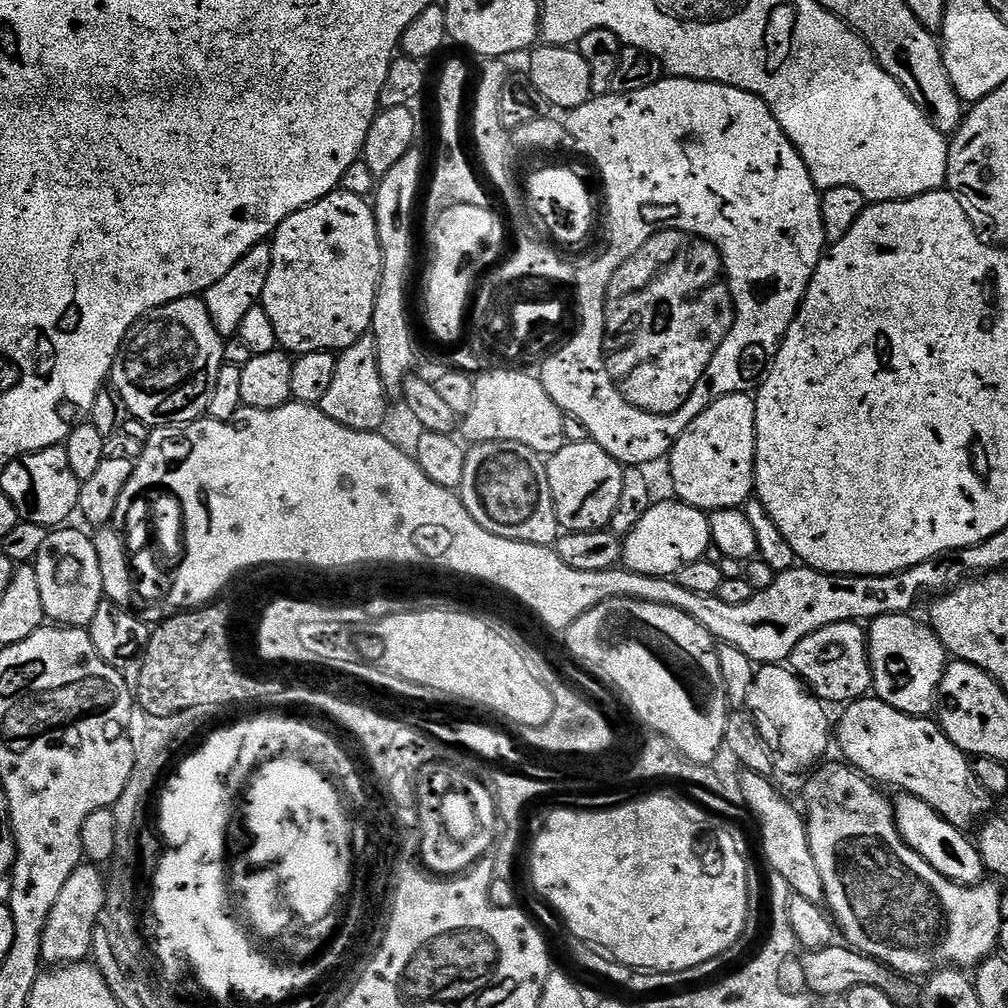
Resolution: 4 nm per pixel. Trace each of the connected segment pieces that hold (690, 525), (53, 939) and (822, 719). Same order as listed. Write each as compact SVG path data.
M669 498L661 502L653 502L650 510L642 514L642 522L630 530L630 534L622 540L622 564L629 572L638 574L650 574L651 576L671 576L682 571L690 562L698 562L709 555L712 548L712 535L710 534L710 522L708 516L701 509L681 504L675 499Z
M91 862L81 863L80 867L66 878L66 886L62 886L62 894L58 894L58 902L54 902L54 910L50 910L50 918L46 922L46 930L42 934L42 960L48 966L67 966L79 964L89 959L92 950L92 935L101 923L108 903L108 885L106 876L97 865Z
M784 664L757 667L746 708L756 719L762 738L778 757L779 767L781 764L788 772L807 773L827 757L824 755L828 752L828 740L830 744L829 709L791 667Z

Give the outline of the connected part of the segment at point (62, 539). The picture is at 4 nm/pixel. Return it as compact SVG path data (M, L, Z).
M61 526L49 531L42 550L38 550L34 567L42 593L44 615L53 625L66 628L91 629L94 614L103 602L102 573L98 570L98 554L94 554L92 536L73 526Z

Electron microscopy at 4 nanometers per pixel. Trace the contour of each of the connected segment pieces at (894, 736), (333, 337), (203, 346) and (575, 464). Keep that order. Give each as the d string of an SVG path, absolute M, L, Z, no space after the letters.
M875 698L854 700L841 712L844 713L840 721L834 724L835 743L836 740L840 743L840 752L845 756L841 757L869 780L890 784L900 788L896 790L901 793L922 798L941 818L961 830L968 830L972 823L975 825L991 813L988 811L994 797L978 782L978 774L972 769L973 761L967 752L958 750L958 746L946 738L935 719L907 716Z
M343 190L323 196L318 202L299 208L282 221L270 243L270 278L266 278L262 307L266 314L270 314L270 322L274 322L276 342L283 351L289 354L336 354L369 335L380 289L380 275L384 269L384 248L378 238L376 213L365 197Z
M187 296L170 302L153 312L145 314L141 320L128 331L124 345L116 361L112 363L111 387L122 394L126 402L129 417L134 421L141 420L149 429L171 428L191 424L201 419L210 406L214 386L218 382L218 370L224 365L224 346L226 340L214 330L210 314L200 296Z
M591 438L565 443L562 450L547 457L546 463L550 478L550 494L554 498L561 529L564 532L598 532L607 529L622 498L625 465L610 458L610 454L606 454L606 450L602 450L602 446L598 446Z

